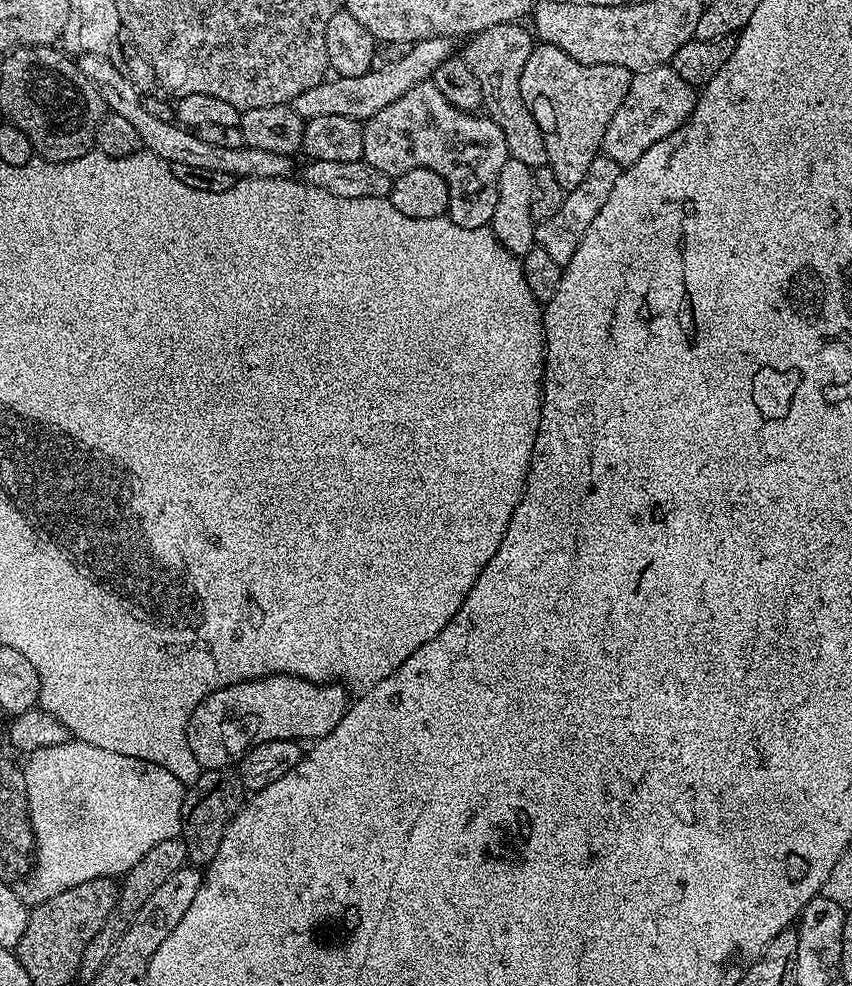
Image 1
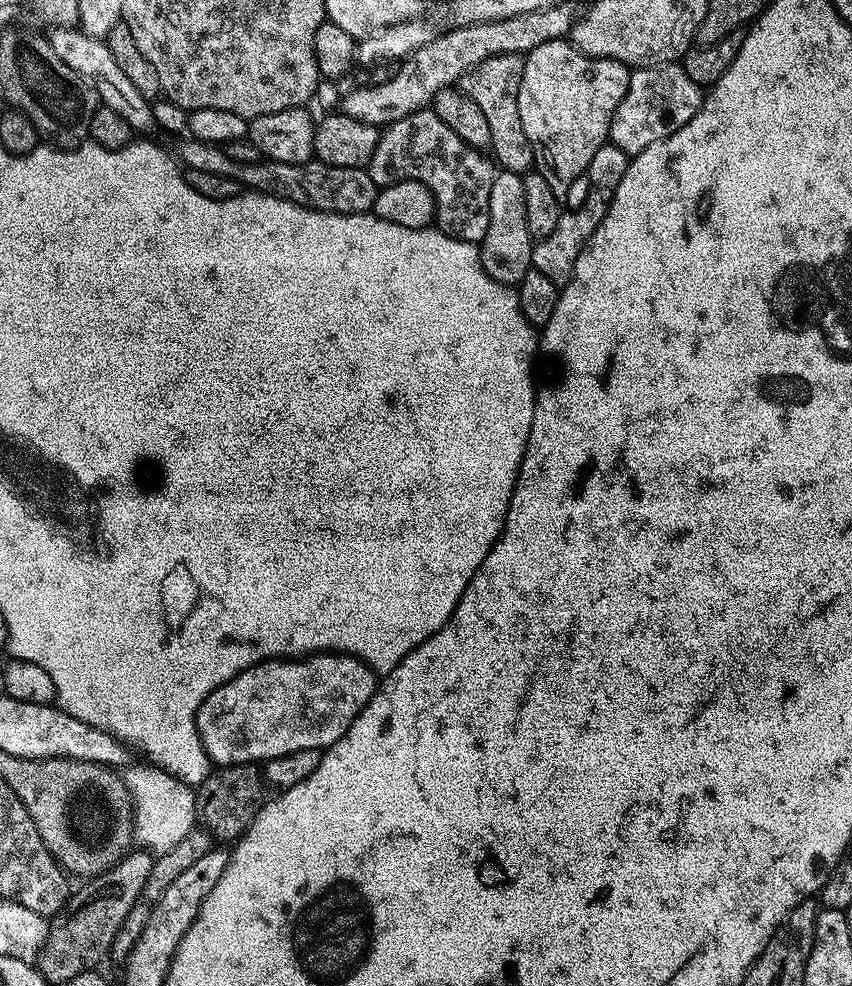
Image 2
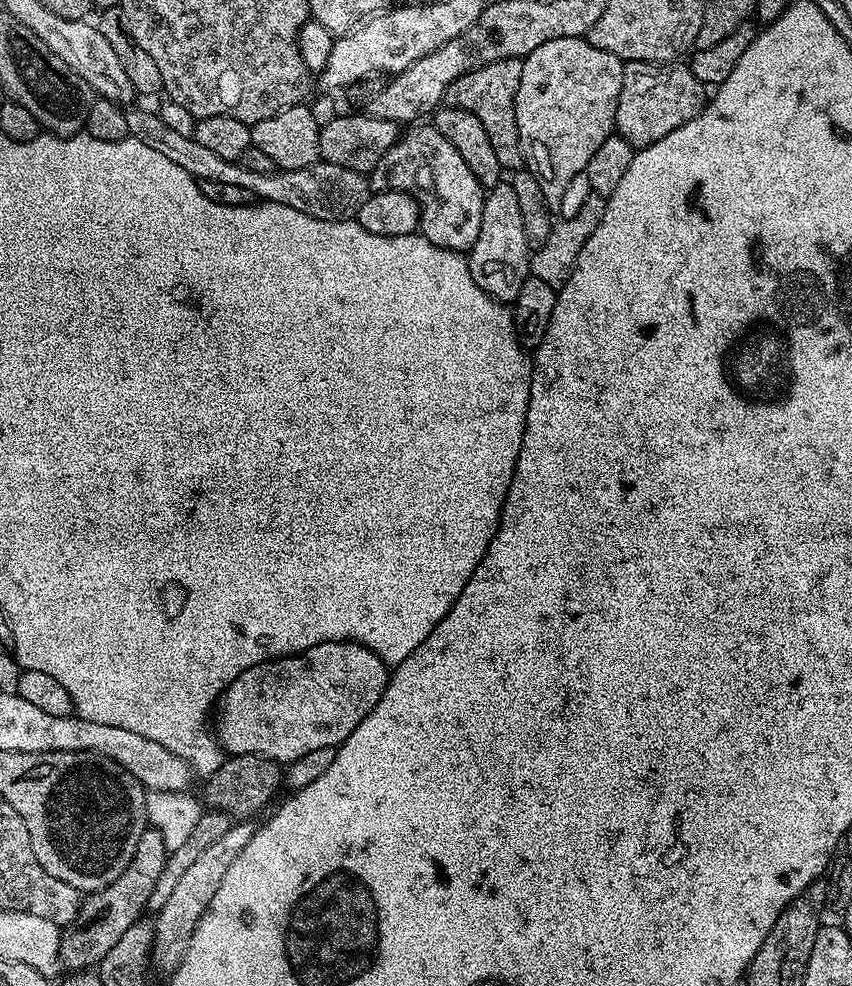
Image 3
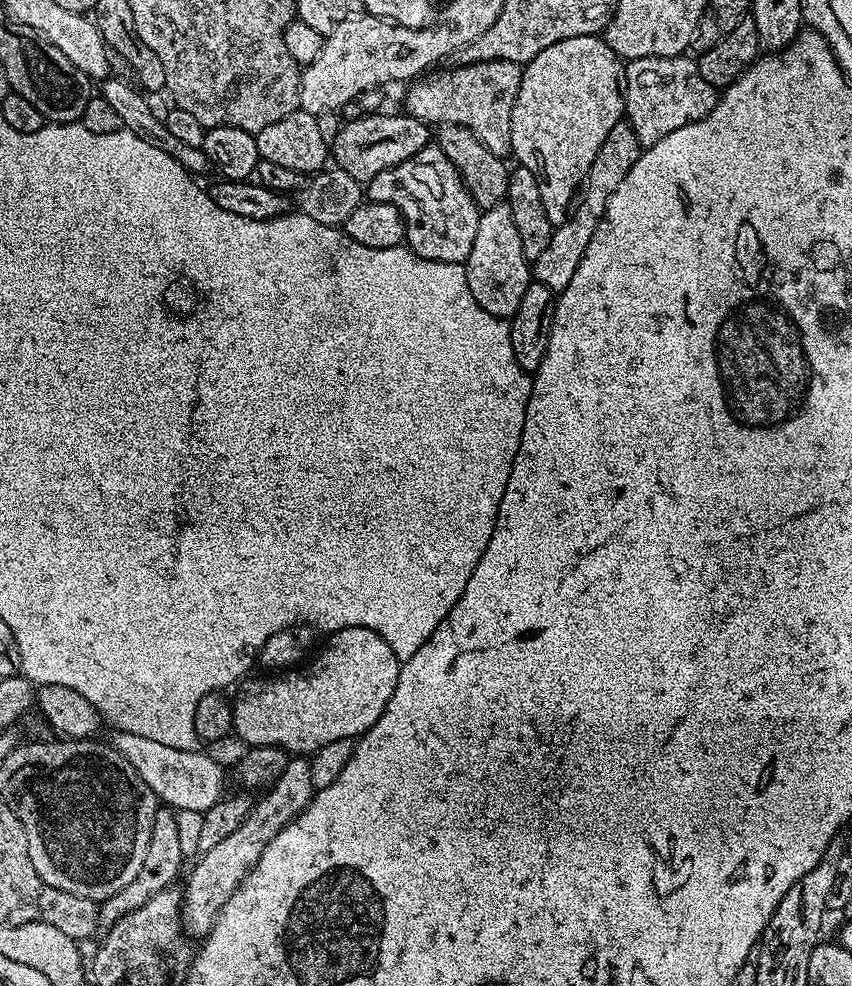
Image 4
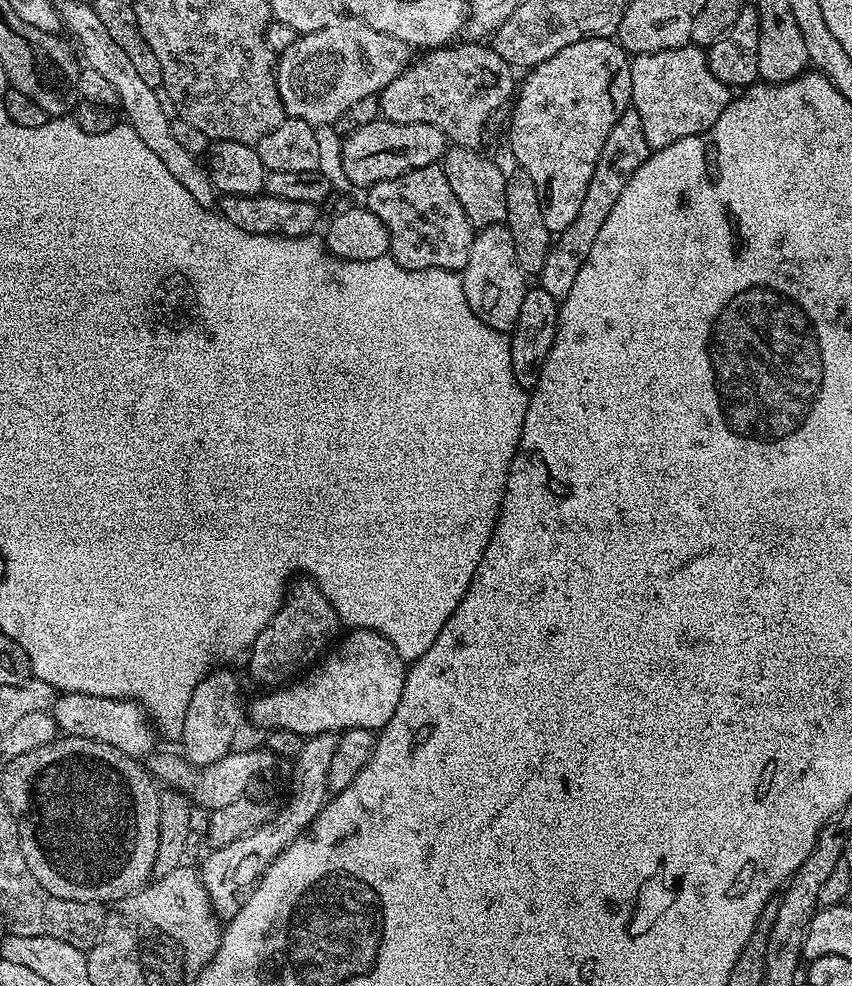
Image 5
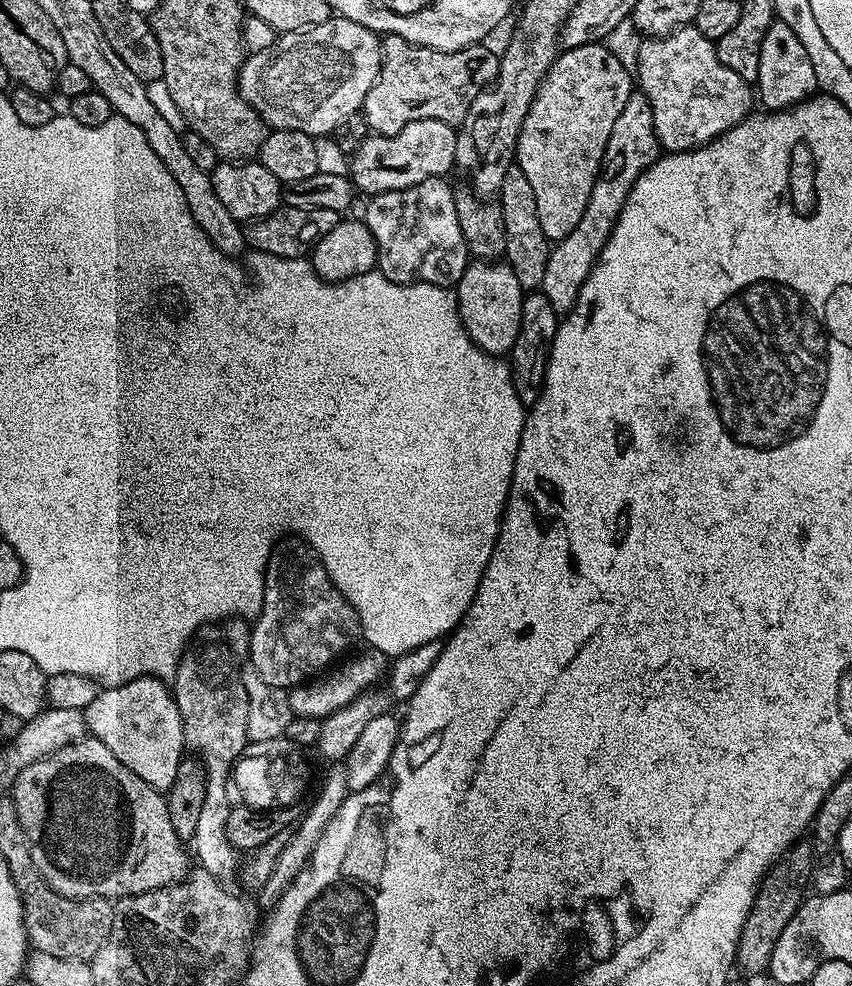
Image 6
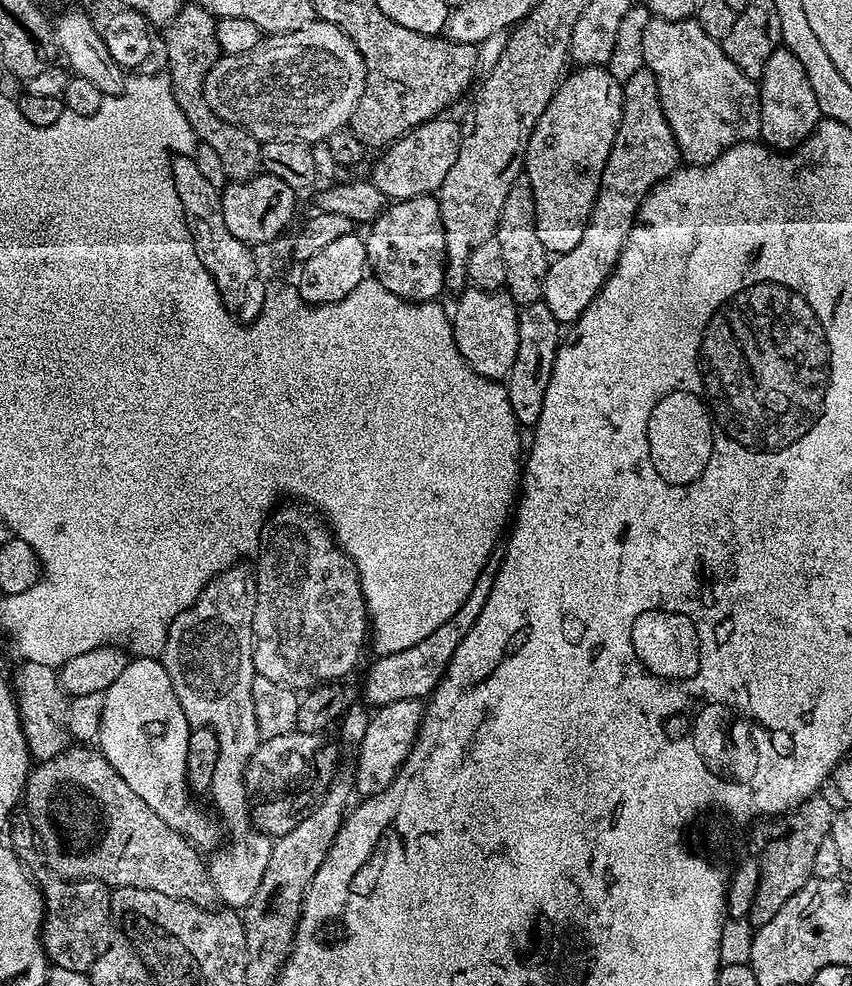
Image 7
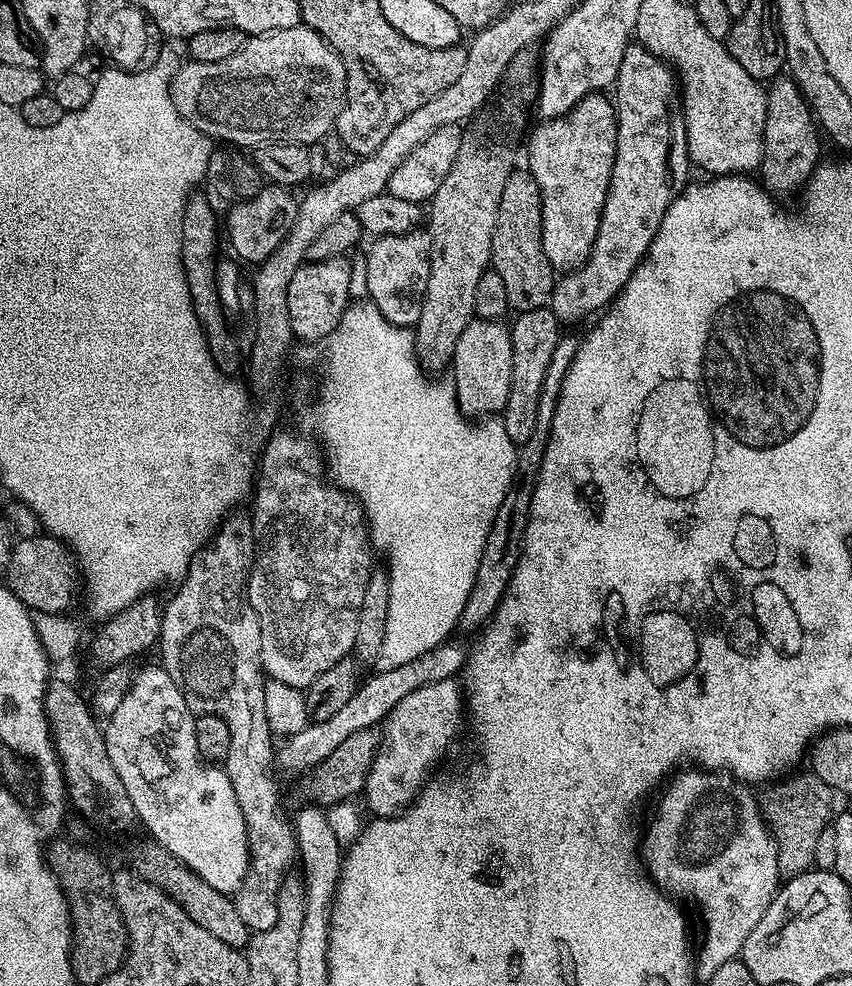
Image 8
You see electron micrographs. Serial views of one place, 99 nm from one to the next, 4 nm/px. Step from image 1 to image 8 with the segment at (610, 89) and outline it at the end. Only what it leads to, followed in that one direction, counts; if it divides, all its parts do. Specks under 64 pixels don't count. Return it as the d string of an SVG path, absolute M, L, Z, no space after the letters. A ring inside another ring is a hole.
M593 94L582 98L582 102L566 114L540 122L528 140L526 168L532 173L534 182L538 182L542 198L542 250L546 250L552 269L560 274L573 272L588 261L598 234L598 222L602 218L602 206L606 202L616 153L616 105L606 97Z

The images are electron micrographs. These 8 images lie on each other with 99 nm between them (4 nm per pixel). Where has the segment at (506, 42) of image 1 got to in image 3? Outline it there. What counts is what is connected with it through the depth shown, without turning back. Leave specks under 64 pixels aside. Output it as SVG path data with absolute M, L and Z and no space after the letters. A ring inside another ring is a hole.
M506 58L498 62L490 62L490 66L482 66L470 74L458 78L448 87L446 97L447 103L451 107L466 110L470 114L474 114L474 118L478 118L478 122L482 122L486 134L490 137L490 146L494 146L494 154L498 157L501 169L504 170L516 170L524 164L524 151L520 145L518 122L516 121L516 95L518 94L518 82L522 82L523 65L521 58Z

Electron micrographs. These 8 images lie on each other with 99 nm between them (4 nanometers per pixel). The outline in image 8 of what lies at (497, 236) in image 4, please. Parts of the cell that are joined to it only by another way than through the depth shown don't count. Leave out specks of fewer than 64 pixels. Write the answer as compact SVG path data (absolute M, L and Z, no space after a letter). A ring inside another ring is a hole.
M472 319L466 330L462 330L458 346L454 346L450 365L450 376L456 385L456 401L465 417L488 418L493 414L503 413L506 398L510 398L510 370L514 370L514 350L509 325L498 320Z

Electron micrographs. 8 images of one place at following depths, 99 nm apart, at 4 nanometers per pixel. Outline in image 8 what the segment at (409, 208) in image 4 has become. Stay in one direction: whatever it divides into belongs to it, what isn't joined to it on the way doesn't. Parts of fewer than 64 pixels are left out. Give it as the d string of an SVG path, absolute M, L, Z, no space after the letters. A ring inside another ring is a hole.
M413 230L397 236L378 236L371 243L368 261L364 264L367 299L382 310L382 318L386 318L386 322L400 328L412 328L422 314L426 282L430 278L432 238L427 231Z

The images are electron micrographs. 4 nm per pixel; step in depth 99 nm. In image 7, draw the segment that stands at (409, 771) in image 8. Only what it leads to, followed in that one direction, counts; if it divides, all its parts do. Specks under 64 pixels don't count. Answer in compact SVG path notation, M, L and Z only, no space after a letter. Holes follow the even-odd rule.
M419 700L390 702L390 706L375 709L369 718L366 734L363 735L359 751L355 753L356 770L355 791L361 797L377 796L398 774L402 762L412 749L412 743L420 733L420 723L424 720L425 705Z

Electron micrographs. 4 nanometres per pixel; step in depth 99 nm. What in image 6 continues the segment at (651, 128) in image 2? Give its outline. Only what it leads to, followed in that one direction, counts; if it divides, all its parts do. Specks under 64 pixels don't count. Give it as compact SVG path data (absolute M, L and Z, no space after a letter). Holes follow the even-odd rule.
M695 26L679 28L668 36L653 36L643 42L645 44L636 52L634 76L638 81L639 91L644 92L650 102L650 110L654 110L654 130L665 153L688 152L692 148L701 148L715 136L721 136L726 130L745 120L753 111L753 85L734 74L730 66L722 66L722 62L718 62L715 43Z

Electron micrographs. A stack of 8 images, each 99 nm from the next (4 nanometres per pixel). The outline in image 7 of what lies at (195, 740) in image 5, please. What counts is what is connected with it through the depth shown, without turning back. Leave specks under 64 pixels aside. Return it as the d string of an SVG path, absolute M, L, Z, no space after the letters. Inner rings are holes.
M237 566L219 572L204 587L200 597L186 611L178 614L178 618L174 618L174 622L168 628L166 646L162 653L164 669L166 674L170 674L174 694L178 694L178 702L186 714L189 725L192 728L209 728L214 730L214 734L218 734L218 762L214 769L210 799L216 803L215 815L226 833L226 843L211 853L212 860L210 856L207 865L219 903L232 910L247 908L254 894L258 894L262 874L266 874L266 865L270 863L273 841L273 837L262 834L252 825L250 803L248 804L250 793L244 783L247 764L262 741L258 730L258 718L254 718L254 678L257 674L252 653L252 623L256 605L256 581L253 569L244 567L248 566Z

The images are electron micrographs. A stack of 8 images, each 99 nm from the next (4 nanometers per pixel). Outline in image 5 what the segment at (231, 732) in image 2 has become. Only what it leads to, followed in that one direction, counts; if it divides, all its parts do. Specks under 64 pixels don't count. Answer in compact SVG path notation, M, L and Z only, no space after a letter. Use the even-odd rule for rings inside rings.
M353 628L347 634L349 636L341 635L340 645L336 649L333 647L303 678L297 679L291 686L265 691L268 692L265 696L258 697L252 704L251 723L265 730L293 731L303 738L320 732L339 734L351 728L384 728L386 722L394 718L394 710L398 710L398 702L402 698L406 661L400 657L398 650L394 650L394 646L390 646L387 638L374 630Z

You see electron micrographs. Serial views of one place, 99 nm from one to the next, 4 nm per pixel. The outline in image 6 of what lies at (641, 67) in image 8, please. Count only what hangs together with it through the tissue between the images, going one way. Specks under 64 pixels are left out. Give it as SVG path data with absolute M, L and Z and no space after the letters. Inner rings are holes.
M633 90L630 98L626 98L626 106L622 106L622 114L618 114L614 122L614 130L610 130L610 142L606 142L600 173L594 182L594 190L590 190L586 211L578 226L574 226L566 238L551 245L539 291L544 293L557 314L566 314L574 306L578 290L582 290L582 282L586 282L602 246L606 246L634 182L638 182L640 175L661 155L658 134L654 130L654 110L650 110L650 102L644 92Z

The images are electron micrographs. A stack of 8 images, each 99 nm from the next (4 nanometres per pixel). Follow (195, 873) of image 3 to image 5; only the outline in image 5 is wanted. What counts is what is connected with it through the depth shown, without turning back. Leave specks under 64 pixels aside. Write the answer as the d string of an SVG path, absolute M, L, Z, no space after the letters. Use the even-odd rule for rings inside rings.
M320 732L316 736L307 737L303 741L301 752L291 761L288 800L281 812L273 811L266 823L258 826L250 834L238 838L238 842L230 842L230 846L212 848L209 856L203 857L204 865L202 860L198 868L200 881L204 883L212 908L221 921L227 922L234 914L238 914L245 896L256 887L268 867L301 833L307 831L314 818L324 808L330 794L328 790L330 761L334 759L334 750L338 750L339 741L339 735L334 732Z

